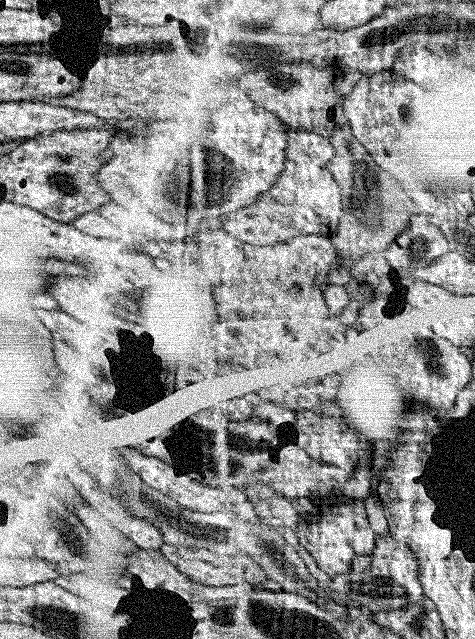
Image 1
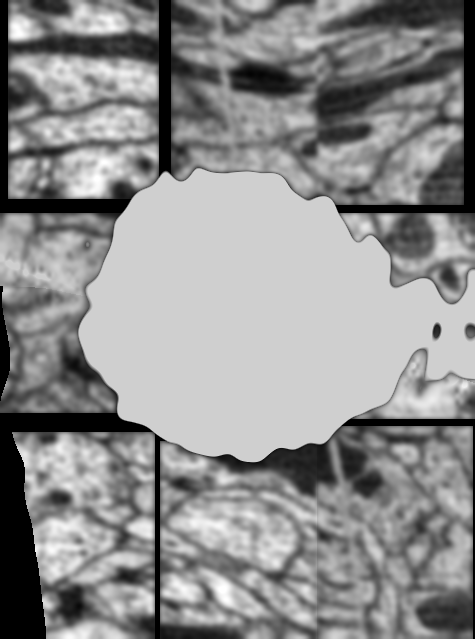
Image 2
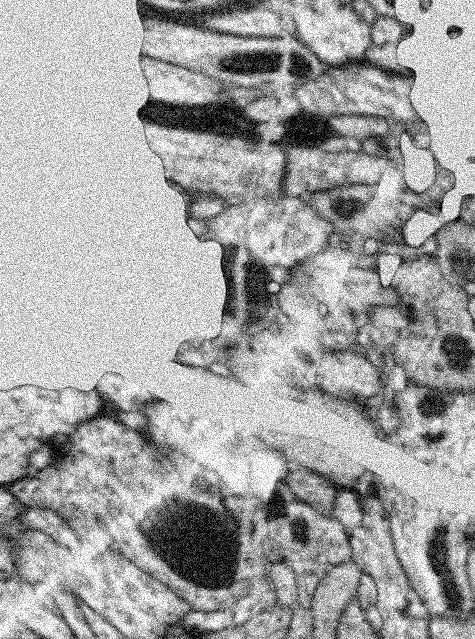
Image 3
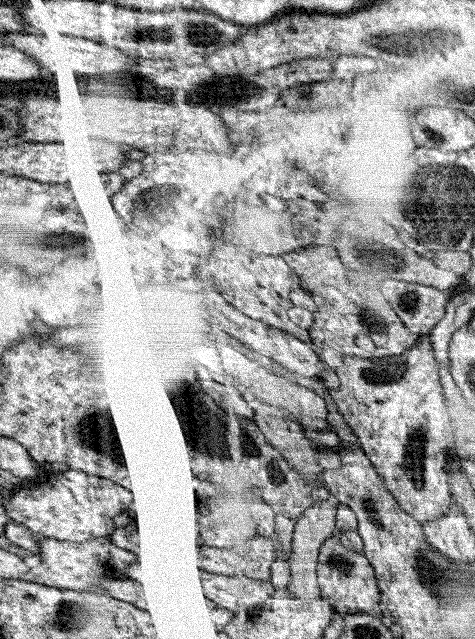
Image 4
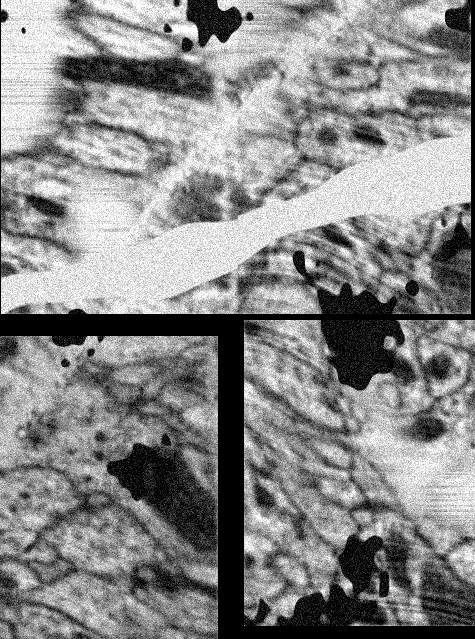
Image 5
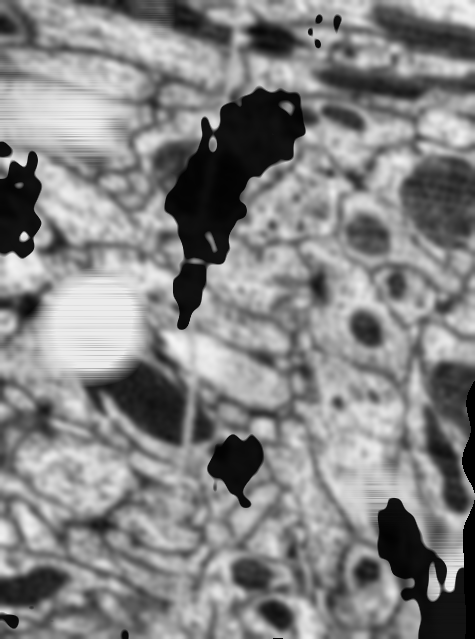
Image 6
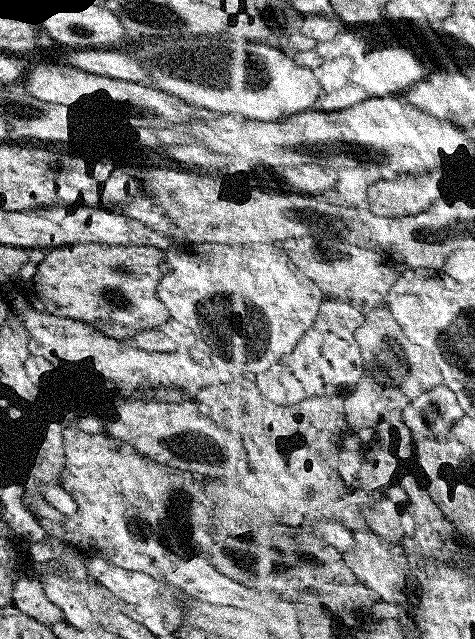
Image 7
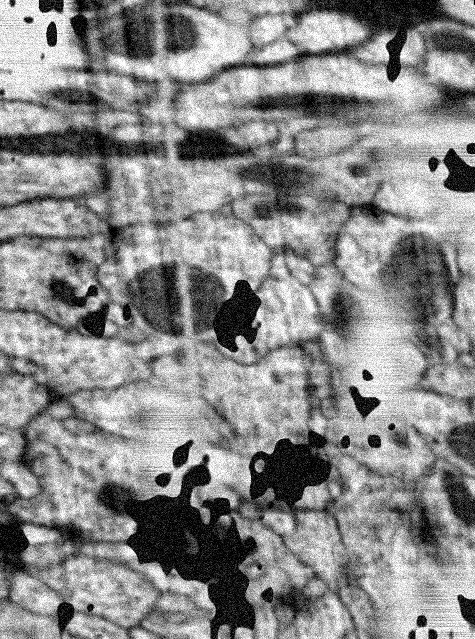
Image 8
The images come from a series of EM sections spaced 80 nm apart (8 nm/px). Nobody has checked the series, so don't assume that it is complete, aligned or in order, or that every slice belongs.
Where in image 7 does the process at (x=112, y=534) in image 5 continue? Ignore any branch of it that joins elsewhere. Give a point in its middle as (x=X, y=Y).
(x=91, y=607)

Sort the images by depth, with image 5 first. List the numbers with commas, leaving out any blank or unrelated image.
5, 4, 3, 6, 2, 8, 7, 1

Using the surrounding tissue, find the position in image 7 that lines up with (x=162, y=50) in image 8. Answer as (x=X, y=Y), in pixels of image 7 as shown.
(x=238, y=84)

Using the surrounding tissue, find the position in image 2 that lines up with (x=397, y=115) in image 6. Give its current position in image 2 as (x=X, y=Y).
(x=425, y=102)

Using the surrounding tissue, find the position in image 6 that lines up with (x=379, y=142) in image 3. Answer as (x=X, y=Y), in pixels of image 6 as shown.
(x=342, y=53)

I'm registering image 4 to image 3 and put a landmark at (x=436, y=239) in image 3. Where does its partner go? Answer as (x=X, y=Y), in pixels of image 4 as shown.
(x=331, y=233)

